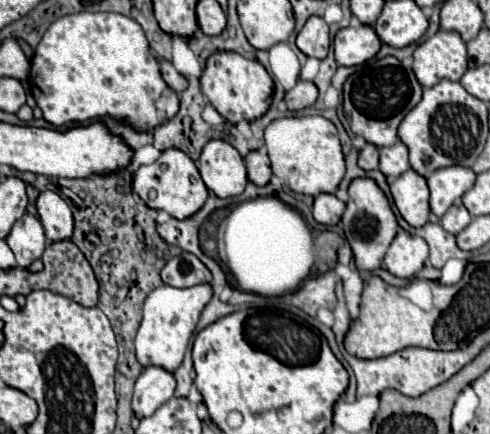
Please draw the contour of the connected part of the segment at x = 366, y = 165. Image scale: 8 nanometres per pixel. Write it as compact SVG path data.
M368 142L368 144L360 150L358 164L360 164L360 168L364 168L364 170L378 168L378 146L374 146L374 144Z

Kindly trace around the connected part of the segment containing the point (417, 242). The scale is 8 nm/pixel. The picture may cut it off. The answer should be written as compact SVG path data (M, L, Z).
M400 228L396 238L386 250L384 268L398 278L412 278L418 270L422 270L426 258L428 244L424 244L424 238L408 234L406 230Z

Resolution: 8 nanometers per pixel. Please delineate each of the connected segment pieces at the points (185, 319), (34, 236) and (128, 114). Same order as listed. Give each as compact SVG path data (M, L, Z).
M162 284L154 288L146 302L144 302L144 318L136 334L136 358L142 366L160 366L174 372L188 348L190 336L198 324L200 312L212 298L212 286L210 284L196 284L190 288L174 288L168 284Z
M24 214L12 226L10 234L6 236L6 244L14 252L18 266L28 268L34 260L42 256L42 250L46 246L46 236L40 220L32 214Z
M78 12L52 22L32 58L30 86L32 96L36 98L36 104L40 106L44 118L54 126L94 120L110 114L116 118L124 118L134 128L152 130L178 112L178 96L162 80L160 66L150 54L148 40L140 24L128 16L114 12Z

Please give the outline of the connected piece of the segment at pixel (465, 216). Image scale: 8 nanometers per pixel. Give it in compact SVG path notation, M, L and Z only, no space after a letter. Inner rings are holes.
M454 204L450 206L450 210L440 218L440 226L450 232L450 234L458 234L460 230L464 230L470 224L472 216L470 212L462 206L462 204Z

